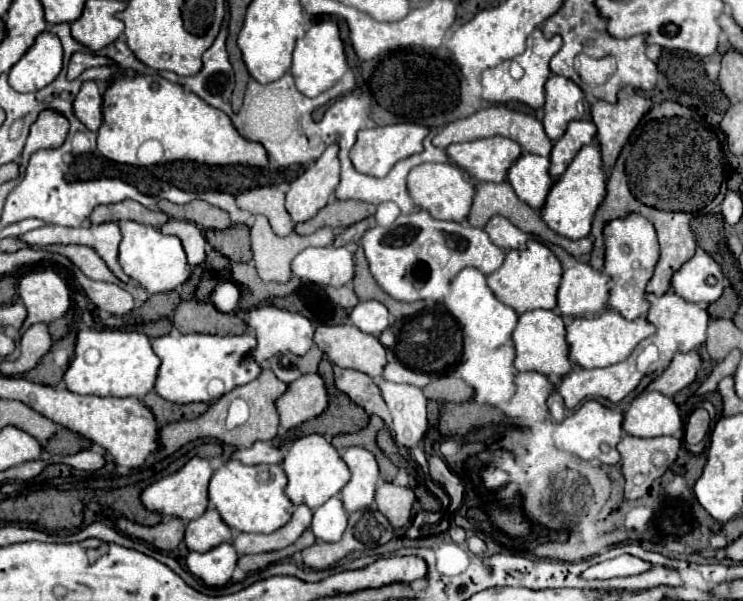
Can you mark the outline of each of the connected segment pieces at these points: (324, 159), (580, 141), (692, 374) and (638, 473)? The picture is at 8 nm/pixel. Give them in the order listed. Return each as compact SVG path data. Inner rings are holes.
M330 145L322 157L290 183L286 193L286 211L294 223L310 221L334 193L340 181L338 145Z
M572 121L566 129L566 133L554 143L552 153L550 153L550 175L552 179L558 179L574 155L588 143L594 141L596 129L592 121Z
M696 351L678 353L678 355L674 355L668 369L660 377L656 377L646 387L646 391L658 391L662 395L674 397L674 393L688 387L696 379L698 369L700 369L700 355Z
M624 435L622 441L616 445L616 449L620 451L620 457L622 457L620 463L622 463L622 473L624 473L624 479L626 479L624 495L628 499L638 499L638 497L646 495L650 485L652 485L652 481L658 479L660 475L664 475L664 471L674 463L680 447L682 447L682 443L676 437L642 439L642 437Z

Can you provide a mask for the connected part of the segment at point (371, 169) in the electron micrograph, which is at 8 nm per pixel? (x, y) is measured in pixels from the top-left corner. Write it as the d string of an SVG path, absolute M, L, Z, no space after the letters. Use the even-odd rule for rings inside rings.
M398 123L398 125L384 125L384 127L372 127L372 129L362 129L358 133L358 139L354 147L350 149L350 159L352 165L358 173L372 175L372 177L384 177L398 161L420 153L422 151L422 141L428 135L428 127L416 125L416 123Z

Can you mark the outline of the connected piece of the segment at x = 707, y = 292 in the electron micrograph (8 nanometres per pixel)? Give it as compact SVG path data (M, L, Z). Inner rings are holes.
M700 247L696 249L694 257L688 259L672 275L670 285L672 285L672 291L680 295L682 299L692 301L692 303L706 303L706 305L716 301L726 287L720 265ZM708 277L716 277L718 279L716 285L708 285L706 283Z

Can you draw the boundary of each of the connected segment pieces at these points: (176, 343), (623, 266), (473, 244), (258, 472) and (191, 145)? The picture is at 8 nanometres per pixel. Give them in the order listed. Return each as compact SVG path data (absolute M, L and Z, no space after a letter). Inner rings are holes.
M168 333L152 341L152 349L158 355L160 369L154 383L154 391L172 403L213 403L222 395L240 385L254 381L260 373L260 365L254 361L242 361L250 349L254 349L256 341L252 333L244 335L182 335L182 333Z
M628 213L622 219L610 219L604 227L604 267L602 273L612 277L610 287L610 299L608 307L616 313L620 313L624 319L634 321L638 317L644 317L648 313L648 301L646 301L646 283L652 277L654 265L658 261L658 241L654 225L638 215Z
M428 211L400 215L390 227L368 229L360 245L364 247L370 273L384 293L398 301L432 299L442 301L450 289L450 279L464 267L474 267L484 275L494 273L504 261L506 251L496 247L484 229L466 227L456 221L434 219Z
M229 459L210 479L208 497L216 505L222 521L242 533L272 533L290 521L292 501L284 493L286 475L280 465L242 465Z
M122 75L122 77L116 77L108 85L108 89L104 91L102 97L104 97L104 101L102 101L102 127L98 129L96 149L110 161L136 165L138 147L148 139L156 139L164 147L163 163L186 159L186 161L196 161L196 163L204 163L204 165L236 165L236 163L252 165L252 167L266 167L268 165L266 149L260 143L252 143L252 141L242 139L238 135L238 131L234 129L230 117L224 111L206 105L206 101L202 101L198 95L194 95L190 91L182 91L180 85L170 83L168 79L164 79L160 75L132 75L132 77Z

